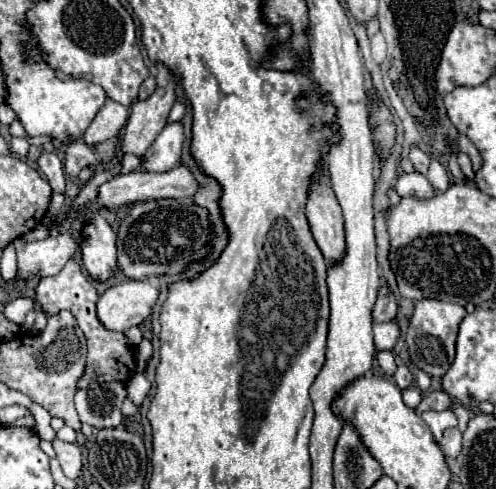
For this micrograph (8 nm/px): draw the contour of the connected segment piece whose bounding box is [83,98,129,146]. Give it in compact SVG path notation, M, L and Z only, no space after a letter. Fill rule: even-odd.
M109 98L103 104L103 108L97 112L97 116L93 118L93 122L89 124L87 132L83 134L83 140L89 146L105 142L105 140L117 136L125 128L127 118L129 118L129 108Z

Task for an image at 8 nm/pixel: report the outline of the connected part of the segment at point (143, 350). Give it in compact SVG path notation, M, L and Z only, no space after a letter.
M143 338L143 342L137 346L137 372L145 370L145 360L149 360L153 354L153 344L151 340Z

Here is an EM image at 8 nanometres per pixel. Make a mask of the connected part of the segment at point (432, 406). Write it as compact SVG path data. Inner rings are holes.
M429 392L423 396L421 404L415 408L417 414L423 414L425 410L435 410L435 412L441 412L441 410L447 410L451 408L453 400L451 396L447 396L447 392Z

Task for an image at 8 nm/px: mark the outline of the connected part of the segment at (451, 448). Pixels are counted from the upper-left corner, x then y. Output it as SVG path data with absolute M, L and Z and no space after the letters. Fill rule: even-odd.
M447 428L441 438L441 450L447 458L457 458L461 452L461 430L459 428Z

